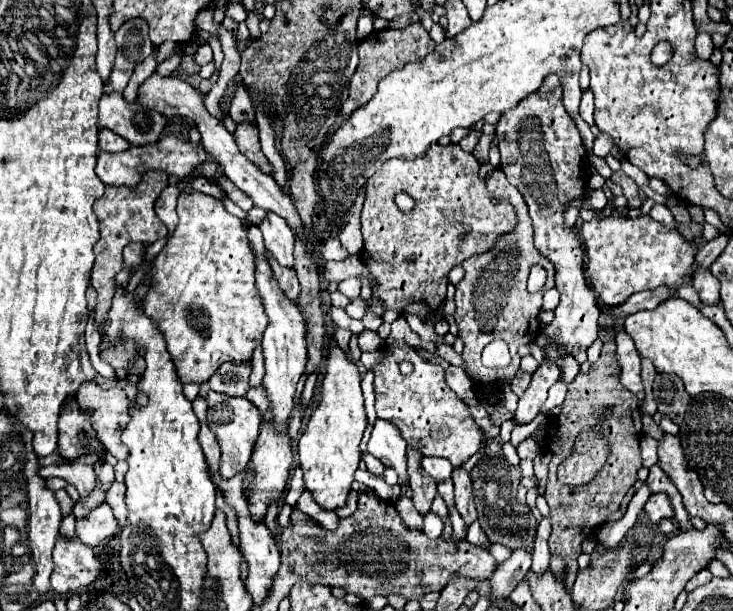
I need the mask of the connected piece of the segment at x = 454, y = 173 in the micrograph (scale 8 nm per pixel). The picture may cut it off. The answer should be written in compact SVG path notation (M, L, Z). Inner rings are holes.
M434 143L428 149L428 155L412 161L390 159L380 167L380 171L376 171L376 175L372 175L372 179L368 179L366 203L362 209L364 249L360 257L380 283L374 287L374 295L384 303L386 311L396 309L400 313L416 313L428 323L430 315L434 315L446 297L448 271L472 255L490 251L502 235L514 231L516 211L506 203L506 199L492 199L486 189L486 181L480 179L480 167L480 161L460 145L450 143L442 147ZM400 191L414 197L416 209L412 213L402 213L396 207L394 195Z

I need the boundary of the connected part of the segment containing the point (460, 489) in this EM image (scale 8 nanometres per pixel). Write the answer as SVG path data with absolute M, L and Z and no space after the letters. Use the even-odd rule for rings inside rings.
M456 467L452 473L454 479L454 501L456 509L462 515L466 527L470 527L476 521L476 507L474 507L474 497L472 497L472 481L470 473L464 471L462 467Z

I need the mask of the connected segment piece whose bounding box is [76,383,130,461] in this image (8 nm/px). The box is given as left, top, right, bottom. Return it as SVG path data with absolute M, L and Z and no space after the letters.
M82 383L76 399L82 409L92 409L92 425L104 447L120 461L128 459L128 447L120 439L120 431L128 425L128 399L122 387L104 391L96 383Z

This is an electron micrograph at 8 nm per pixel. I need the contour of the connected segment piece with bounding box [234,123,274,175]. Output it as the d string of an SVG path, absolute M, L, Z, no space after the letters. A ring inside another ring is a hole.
M238 123L236 127L236 133L234 133L234 139L240 147L240 153L250 157L250 161L254 165L258 165L266 175L272 175L274 169L272 169L272 163L264 157L264 153L260 151L260 137L258 137L258 127L252 127L252 123Z

